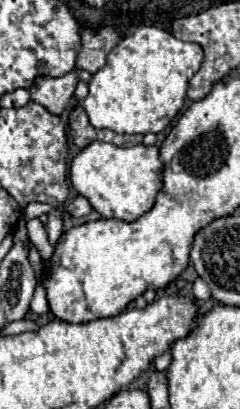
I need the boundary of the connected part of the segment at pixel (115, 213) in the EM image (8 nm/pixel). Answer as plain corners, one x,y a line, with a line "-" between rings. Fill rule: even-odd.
95,141
75,155
71,161
71,183
91,207
105,219
135,221
155,205
155,197
163,187
163,161
157,147
117,147
113,143

